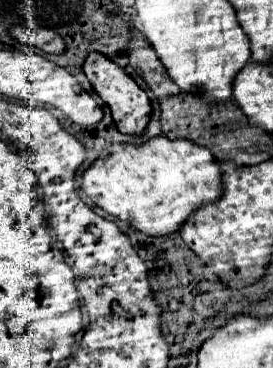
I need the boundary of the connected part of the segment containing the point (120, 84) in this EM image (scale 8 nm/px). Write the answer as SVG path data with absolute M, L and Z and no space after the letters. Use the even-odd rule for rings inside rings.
M91 53L87 57L83 71L87 79L91 81L93 89L97 91L97 95L109 105L117 129L125 135L143 135L149 125L149 115L151 115L151 101L145 95L145 91L119 65L115 65L113 61L109 61L105 55L99 55L99 53Z

